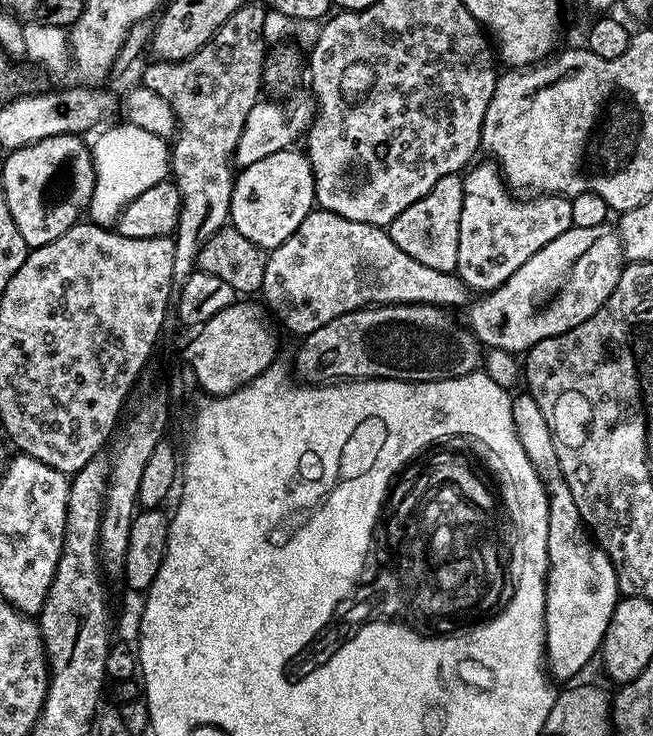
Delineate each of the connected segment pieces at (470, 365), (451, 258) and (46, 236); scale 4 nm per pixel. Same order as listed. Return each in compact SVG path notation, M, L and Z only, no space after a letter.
M377 304L370 308L359 308L350 314L342 314L342 318L334 318L334 322L318 326L318 330L299 341L295 375L303 383L310 385L329 378L408 380L412 384L421 384L431 380L465 376L481 367L482 345L467 327L459 328L452 316L455 315L439 304Z
M459 175L438 178L430 194L418 198L414 206L406 206L394 222L387 225L388 237L398 246L398 250L406 250L410 258L422 262L422 266L430 266L430 270L455 272L458 262L458 226L460 211L464 201L464 181Z
M69 134L66 136L55 136L54 138L42 138L42 142L34 142L25 148L14 148L7 153L8 156L4 160L4 169L2 175L5 178L5 194L6 203L10 208L10 214L13 215L14 223L18 226L18 231L22 234L22 238L28 244L29 249L41 248L50 242L54 242L58 238L62 238L62 234L66 234L66 230L70 230L75 224L81 223L82 217L88 211L88 204L92 201L94 194L94 186L96 185L96 167L92 161L92 149L86 143L84 145L85 137L80 134Z

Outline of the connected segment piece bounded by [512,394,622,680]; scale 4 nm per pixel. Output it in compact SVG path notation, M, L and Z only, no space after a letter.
M527 394L518 395L512 401L514 426L518 438L522 442L522 450L530 458L541 480L548 489L548 509L550 510L550 530L548 531L548 581L546 582L546 610L544 611L544 650L546 653L546 668L553 677L568 680L576 676L600 651L600 643L604 641L606 626L610 626L610 618L616 609L616 601L622 593L614 566L600 545L592 539L584 526L584 520L578 514L578 506L574 506L574 494L570 494L570 486L564 481L558 466L558 454L554 450L554 441L550 434L550 426L546 426L546 418L542 418L542 410L538 410L538 402Z

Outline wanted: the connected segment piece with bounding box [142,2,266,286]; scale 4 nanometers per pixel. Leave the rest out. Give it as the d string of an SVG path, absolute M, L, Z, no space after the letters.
M263 3L245 4L235 12L230 19L222 25L222 27L213 34L210 42L206 42L206 46L202 46L185 60L157 60L152 64L148 64L144 68L143 87L154 90L154 94L158 94L158 98L166 98L166 102L172 107L172 113L176 116L178 131L170 144L170 176L176 185L176 189L180 191L180 218L176 224L174 233L174 270L172 271L172 283L179 286L186 282L186 278L190 278L192 272L197 271L196 259L198 258L198 250L202 250L202 246L206 246L206 242L218 230L222 230L230 220L230 198L232 197L232 181L234 179L234 157L236 147L238 146L238 138L242 138L242 130L246 126L246 118L250 118L250 110L256 101L262 96L262 81L264 78L264 58L266 55L266 41L264 39L264 13L266 11Z

